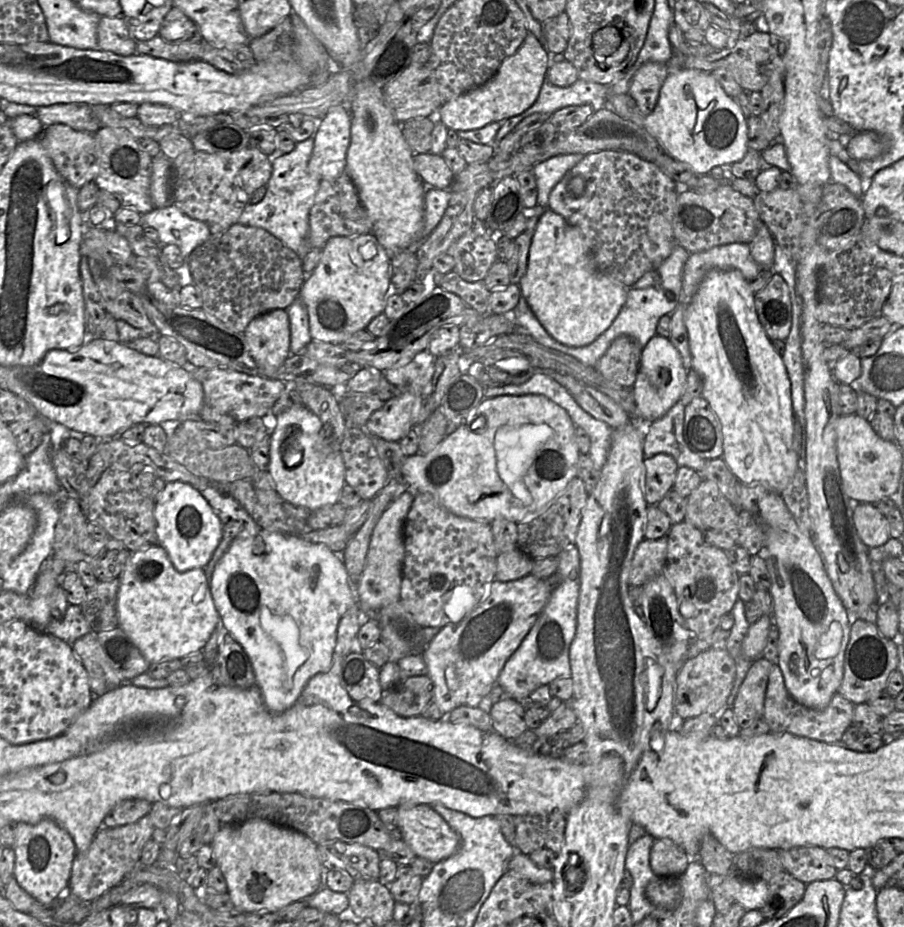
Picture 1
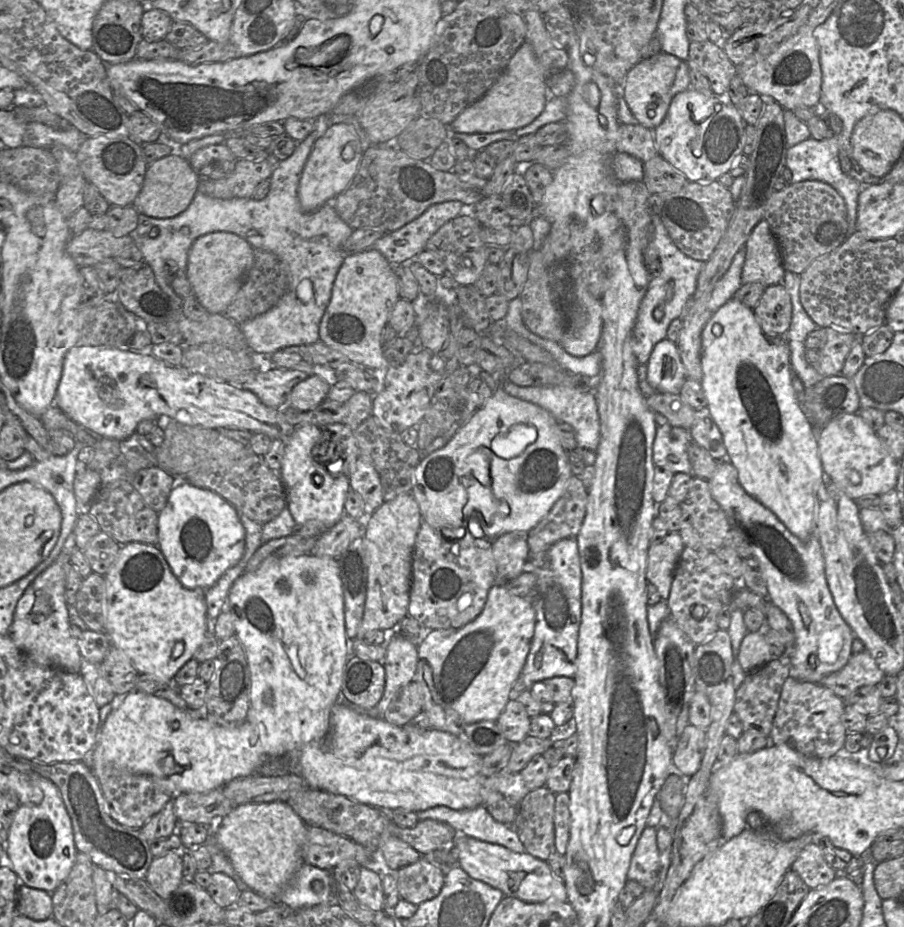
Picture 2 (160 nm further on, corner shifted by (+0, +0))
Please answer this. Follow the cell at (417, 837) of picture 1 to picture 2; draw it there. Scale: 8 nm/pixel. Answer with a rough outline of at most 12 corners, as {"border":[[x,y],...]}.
{"border":[[456,833],[456,864],[528,903],[568,901],[564,881],[527,852]]}

